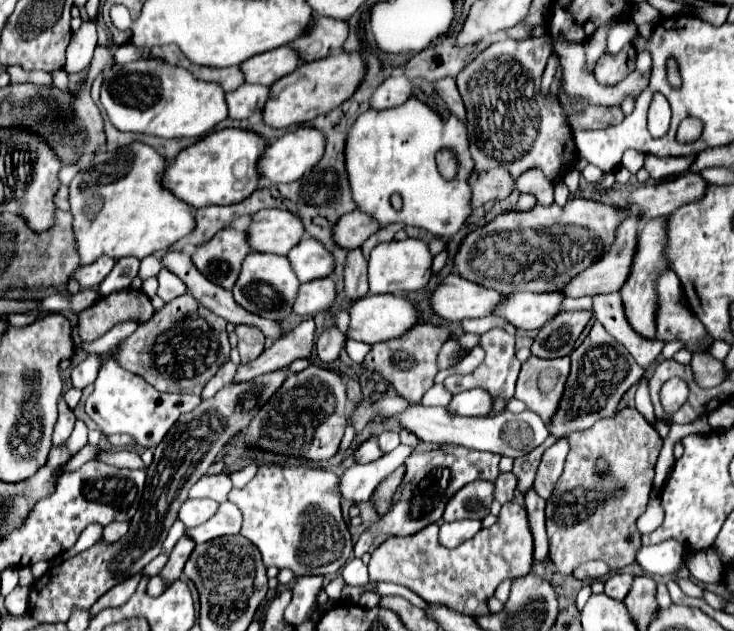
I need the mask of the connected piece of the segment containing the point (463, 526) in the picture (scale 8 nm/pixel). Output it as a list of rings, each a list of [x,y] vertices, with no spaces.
[[[461,519],[453,523],[443,523],[439,529],[439,541],[445,547],[457,547],[461,541],[471,539],[481,529],[481,521],[475,519]]]

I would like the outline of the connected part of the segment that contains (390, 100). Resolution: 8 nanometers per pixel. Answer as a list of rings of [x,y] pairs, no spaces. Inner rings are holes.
[[[391,75],[375,93],[371,99],[373,109],[391,109],[403,105],[407,99],[413,97],[413,83],[405,75]]]

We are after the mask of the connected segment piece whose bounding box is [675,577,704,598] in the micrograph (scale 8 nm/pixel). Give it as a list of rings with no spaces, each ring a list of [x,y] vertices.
[[[677,577],[675,581],[686,595],[702,598],[704,589],[692,582],[689,578]]]

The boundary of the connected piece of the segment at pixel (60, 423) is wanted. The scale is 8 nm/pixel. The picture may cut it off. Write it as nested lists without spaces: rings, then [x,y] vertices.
[[[61,399],[59,401],[59,419],[57,419],[57,425],[55,425],[55,431],[53,431],[53,443],[55,445],[63,443],[71,435],[73,425],[75,425],[75,415],[67,407],[67,403]]]

